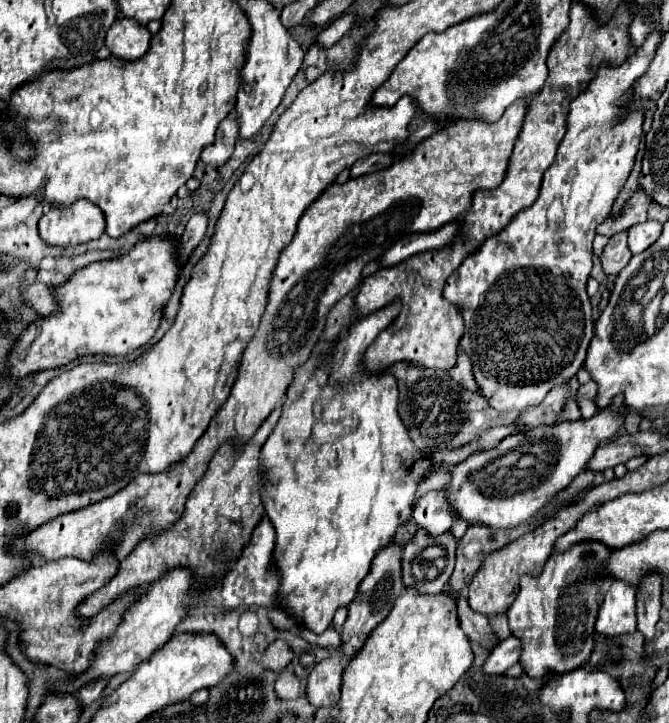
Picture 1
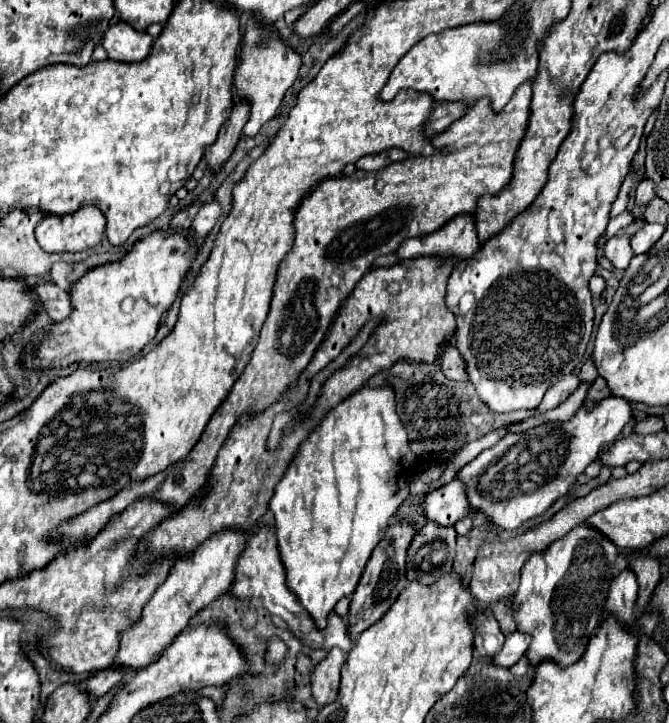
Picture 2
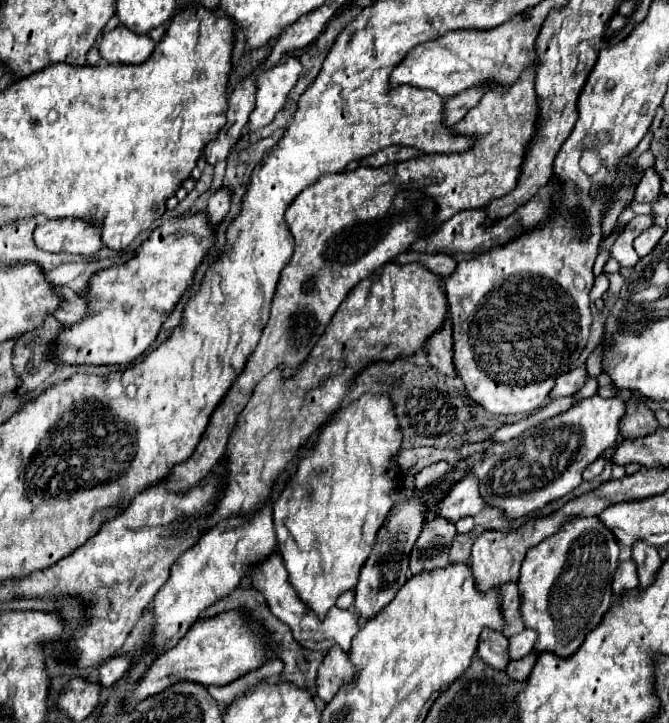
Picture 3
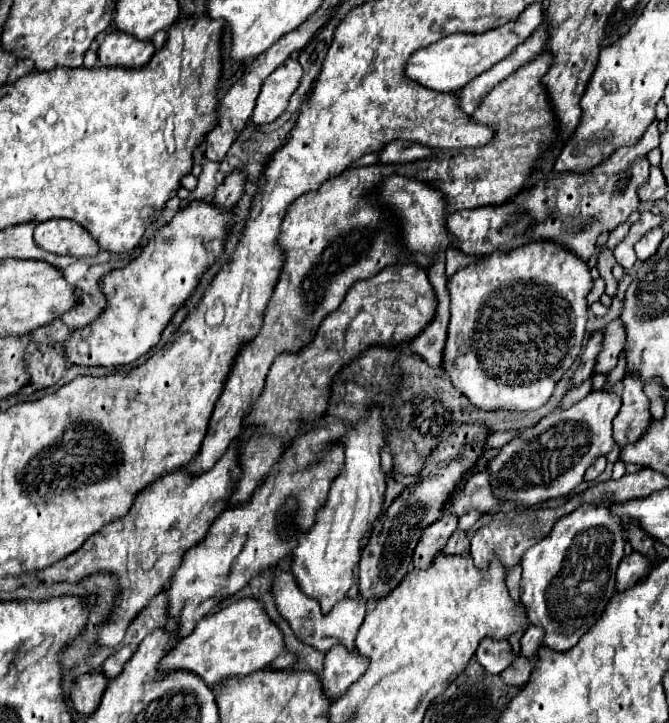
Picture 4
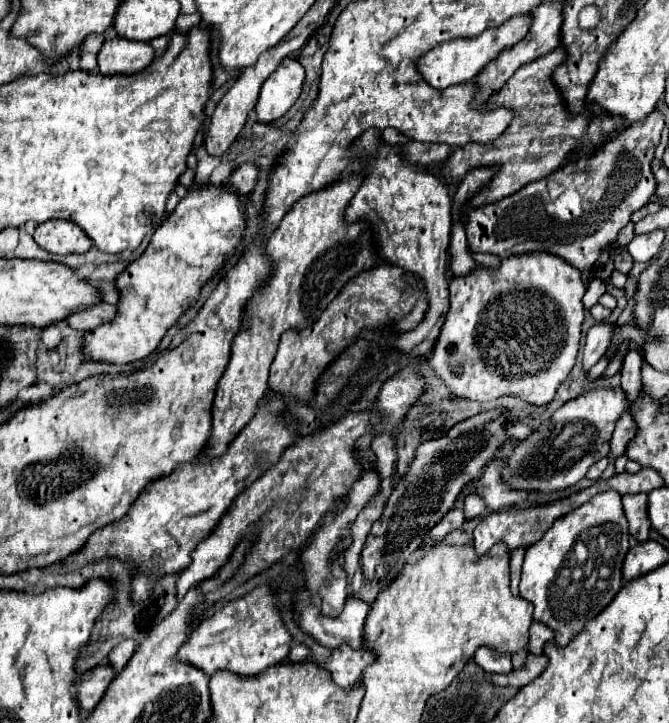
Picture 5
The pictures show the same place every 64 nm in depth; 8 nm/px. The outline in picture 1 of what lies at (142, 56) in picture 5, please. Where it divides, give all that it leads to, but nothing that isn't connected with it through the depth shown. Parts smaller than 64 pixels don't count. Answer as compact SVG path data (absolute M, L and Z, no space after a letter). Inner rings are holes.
M118 18L106 32L106 46L120 60L138 60L150 48L152 34L146 26L128 18Z

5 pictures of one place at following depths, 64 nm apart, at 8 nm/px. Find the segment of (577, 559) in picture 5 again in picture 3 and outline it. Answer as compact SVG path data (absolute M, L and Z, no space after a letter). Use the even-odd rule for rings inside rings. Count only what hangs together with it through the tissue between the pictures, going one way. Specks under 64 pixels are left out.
M574 516L562 528L526 552L520 570L520 600L526 628L538 632L536 652L570 656L584 636L602 620L614 602L612 576L618 566L620 542L600 516Z

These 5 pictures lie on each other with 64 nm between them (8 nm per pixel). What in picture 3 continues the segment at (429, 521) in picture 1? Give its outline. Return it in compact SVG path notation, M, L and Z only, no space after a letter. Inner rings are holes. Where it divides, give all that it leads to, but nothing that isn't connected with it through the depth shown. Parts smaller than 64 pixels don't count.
M466 476L452 486L452 490L440 500L438 514L450 522L458 522L462 516L476 516L486 508L480 494L480 480L476 476Z

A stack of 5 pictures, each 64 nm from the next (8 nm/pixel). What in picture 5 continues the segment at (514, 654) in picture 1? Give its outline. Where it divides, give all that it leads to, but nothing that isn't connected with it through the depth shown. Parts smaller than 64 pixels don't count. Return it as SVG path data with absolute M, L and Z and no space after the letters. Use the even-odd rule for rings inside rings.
M534 622L530 626L530 652L532 654L542 654L544 650L544 644L554 638L554 630L548 628L546 624L540 624L540 622Z

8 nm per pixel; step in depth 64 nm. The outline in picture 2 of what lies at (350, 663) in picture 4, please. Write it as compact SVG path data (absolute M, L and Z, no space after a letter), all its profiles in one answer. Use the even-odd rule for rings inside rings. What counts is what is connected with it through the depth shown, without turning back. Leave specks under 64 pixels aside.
M332 648L328 656L312 672L312 694L320 706L330 704L336 698L340 686L340 670L346 662L346 656L340 648Z

